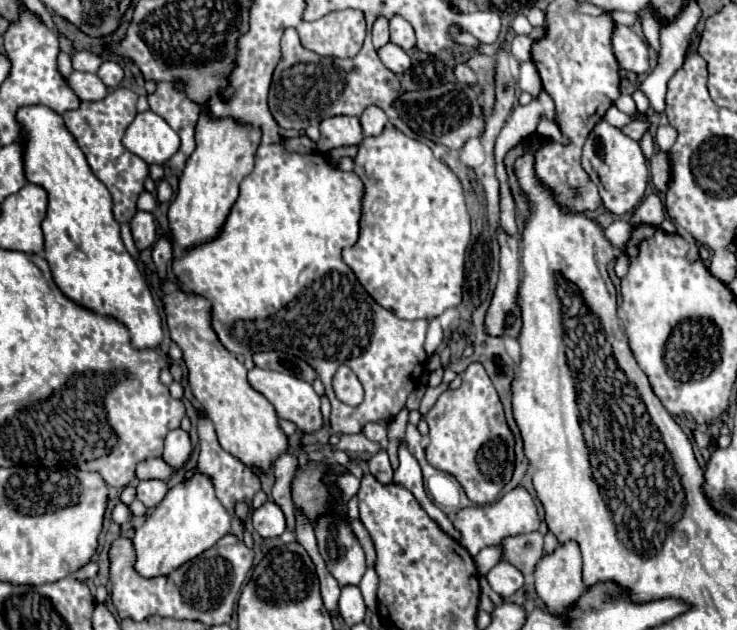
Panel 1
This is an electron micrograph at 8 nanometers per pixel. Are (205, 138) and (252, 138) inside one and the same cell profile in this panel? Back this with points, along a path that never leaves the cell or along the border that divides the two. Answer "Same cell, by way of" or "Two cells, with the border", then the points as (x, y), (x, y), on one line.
Same cell, by way of (222, 127)

